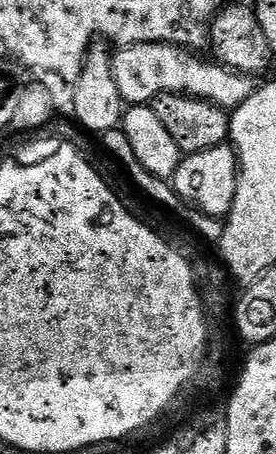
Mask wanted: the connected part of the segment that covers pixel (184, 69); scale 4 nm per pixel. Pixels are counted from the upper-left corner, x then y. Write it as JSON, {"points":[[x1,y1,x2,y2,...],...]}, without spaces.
{"points":[[171,41,119,46,112,55,114,83,118,83,118,95,128,105,147,105,155,97,161,97,164,93,183,93,185,97,197,97,214,103,219,109,225,111,237,109,239,105,246,103,254,88,253,78,247,73,236,73,232,69,227,69,215,59,203,61,200,57,203,56,199,52,184,49,180,45,172,44]]}

